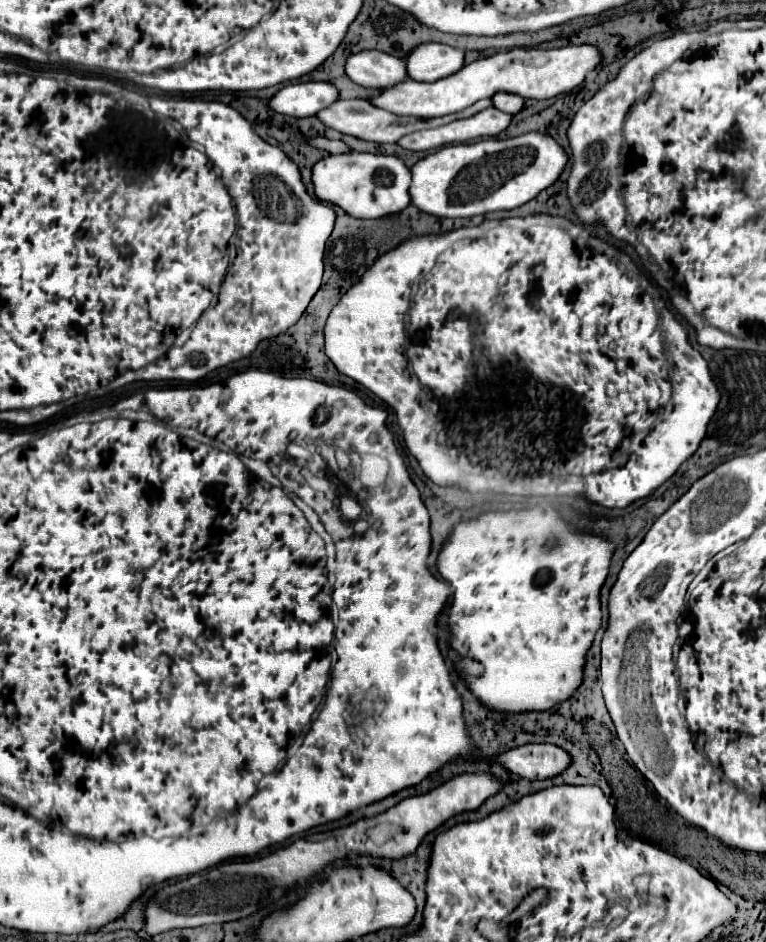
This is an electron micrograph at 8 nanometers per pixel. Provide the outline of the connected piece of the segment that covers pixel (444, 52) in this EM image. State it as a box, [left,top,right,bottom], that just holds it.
[406,43,464,81]

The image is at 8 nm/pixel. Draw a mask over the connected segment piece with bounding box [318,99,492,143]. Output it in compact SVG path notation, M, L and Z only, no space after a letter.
M340 99L338 103L332 103L328 109L320 111L318 117L322 123L326 123L328 127L340 131L340 133L346 133L346 135L352 135L352 137L358 137L358 139L364 139L364 141L374 141L374 143L398 143L398 139L402 139L404 135L410 135L414 131L422 131L422 129L432 129L432 127L440 127L440 125L446 125L446 123L452 123L452 121L458 121L458 119L466 119L470 115L476 115L476 111L484 111L492 107L490 99L482 99L480 103L474 103L472 107L460 111L460 113L452 113L452 115L444 115L444 117L434 117L434 119L418 119L418 117L400 117L400 115L394 115L390 111L384 111L380 107L374 107L370 101L366 99Z

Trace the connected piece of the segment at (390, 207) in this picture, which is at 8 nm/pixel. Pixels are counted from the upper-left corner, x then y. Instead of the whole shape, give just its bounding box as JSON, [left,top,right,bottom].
[312,153,412,219]

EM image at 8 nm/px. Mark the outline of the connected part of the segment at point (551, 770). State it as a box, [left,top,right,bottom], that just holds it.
[502,745,570,779]

